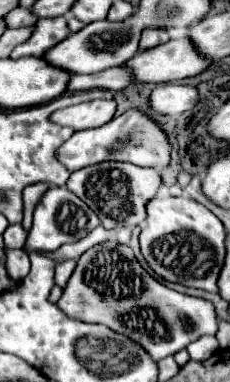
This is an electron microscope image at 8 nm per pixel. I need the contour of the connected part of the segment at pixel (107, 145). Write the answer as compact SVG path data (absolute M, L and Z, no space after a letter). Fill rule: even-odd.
M128 109L96 129L74 131L74 135L58 149L58 161L62 161L68 171L76 171L110 159L128 161L140 167L166 167L170 163L170 143L156 121L152 121L140 109Z

